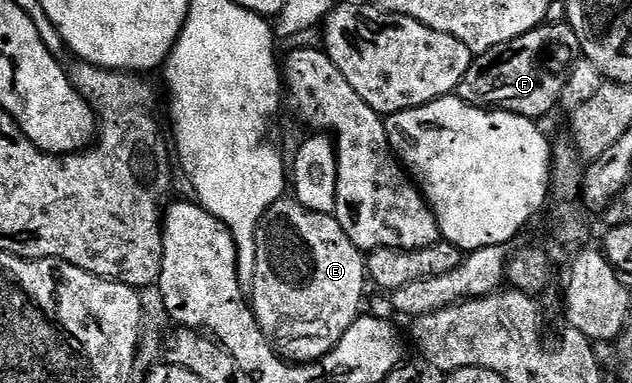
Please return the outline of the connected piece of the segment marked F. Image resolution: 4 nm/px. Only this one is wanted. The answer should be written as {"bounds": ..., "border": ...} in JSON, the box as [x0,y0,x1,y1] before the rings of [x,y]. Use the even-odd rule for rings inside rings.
{"bounds":[456,22,578,121],"border":[[[543,22],[512,42],[475,55],[456,94],[479,108],[511,112],[537,121],[560,104],[562,86],[576,60],[578,39],[565,22]]]}

